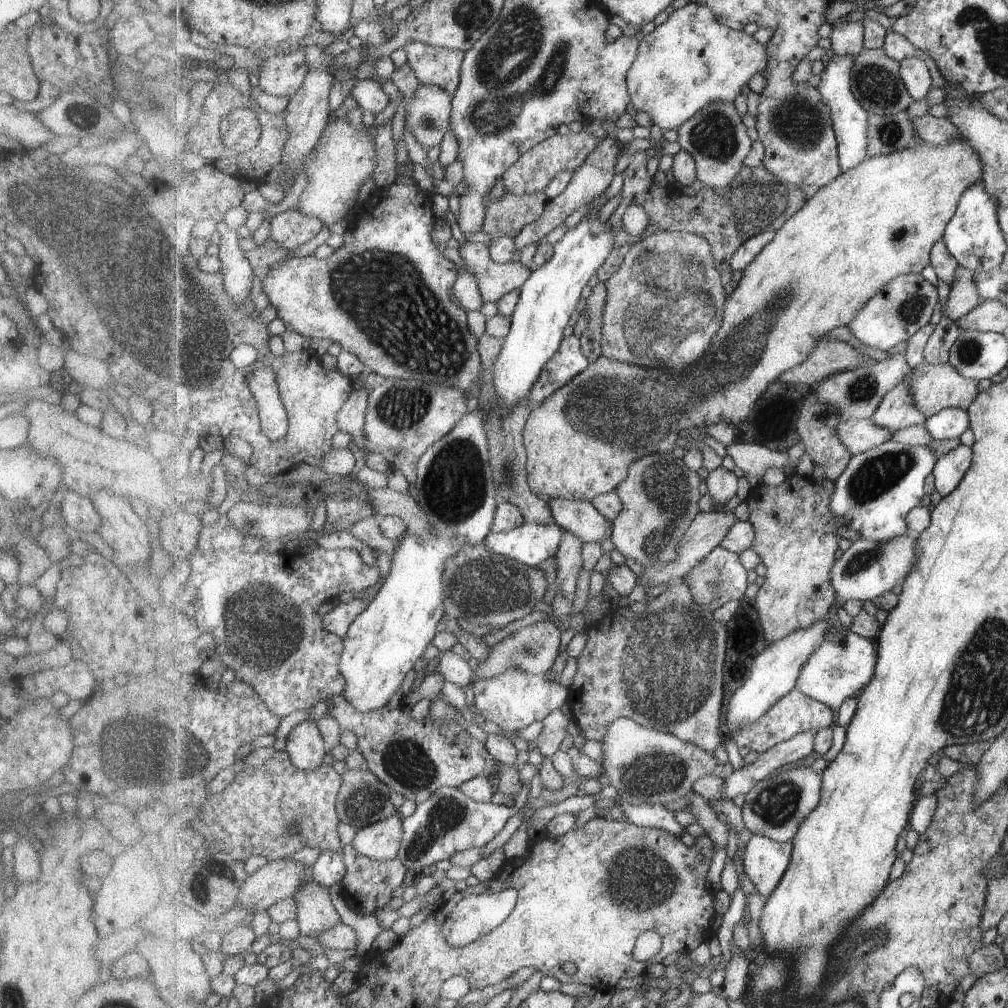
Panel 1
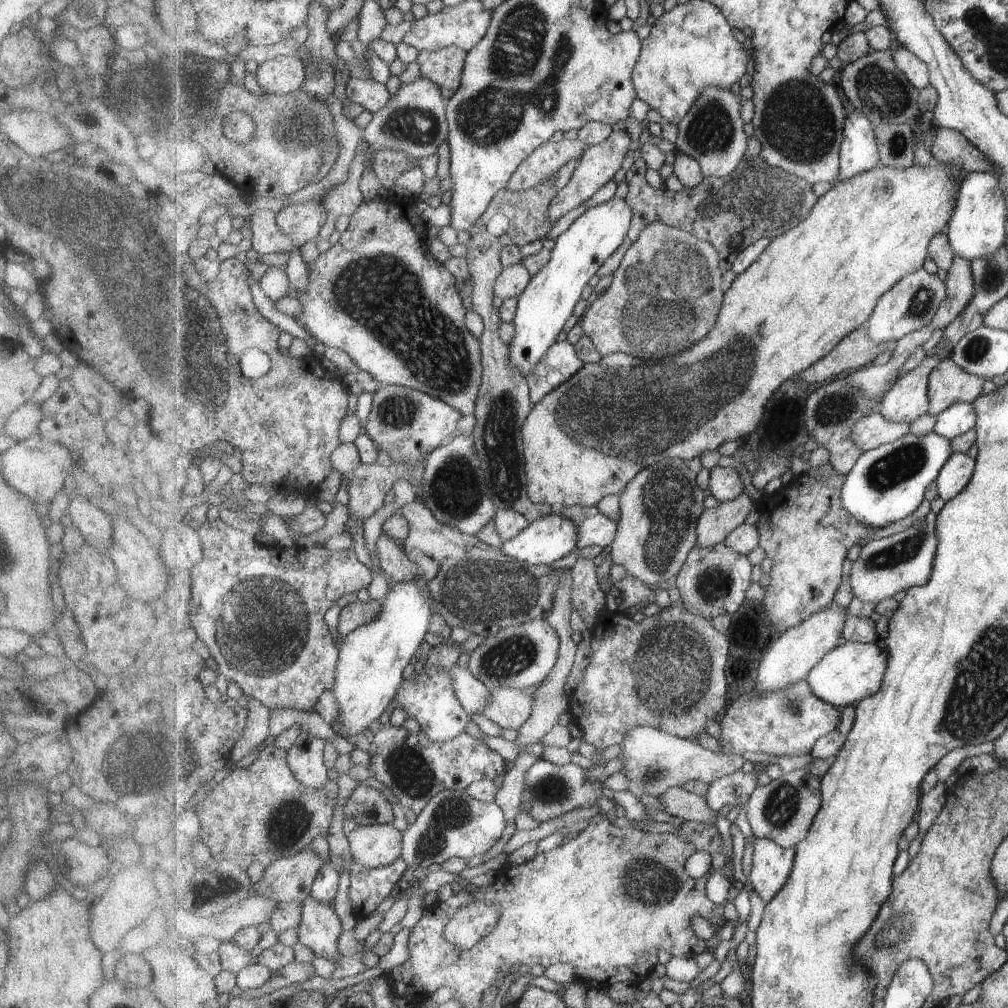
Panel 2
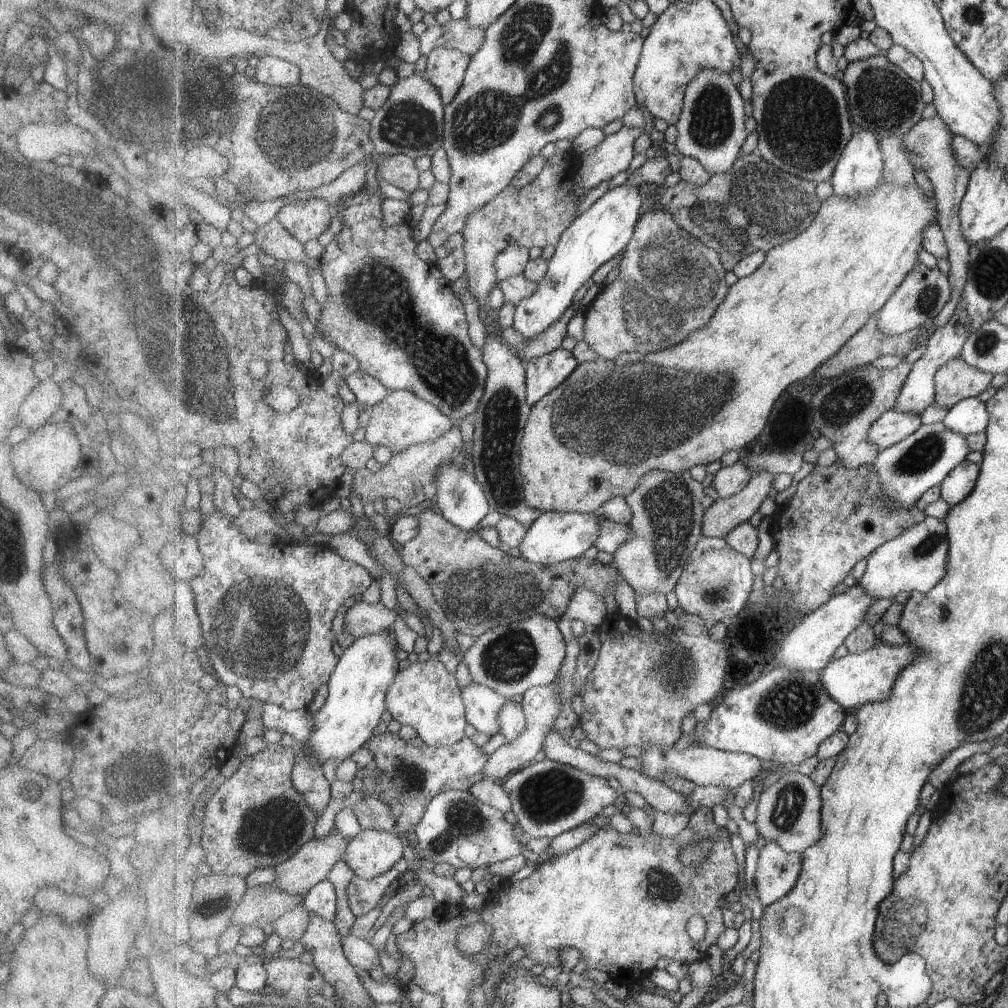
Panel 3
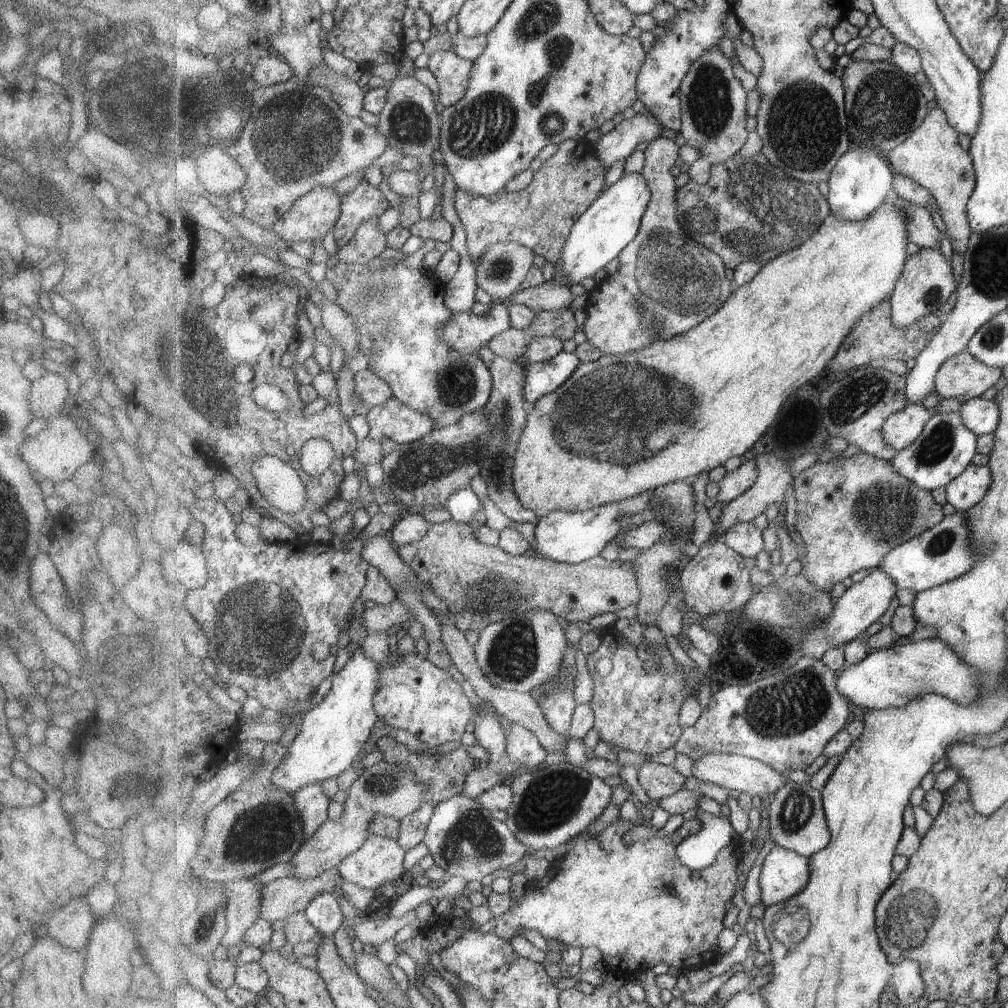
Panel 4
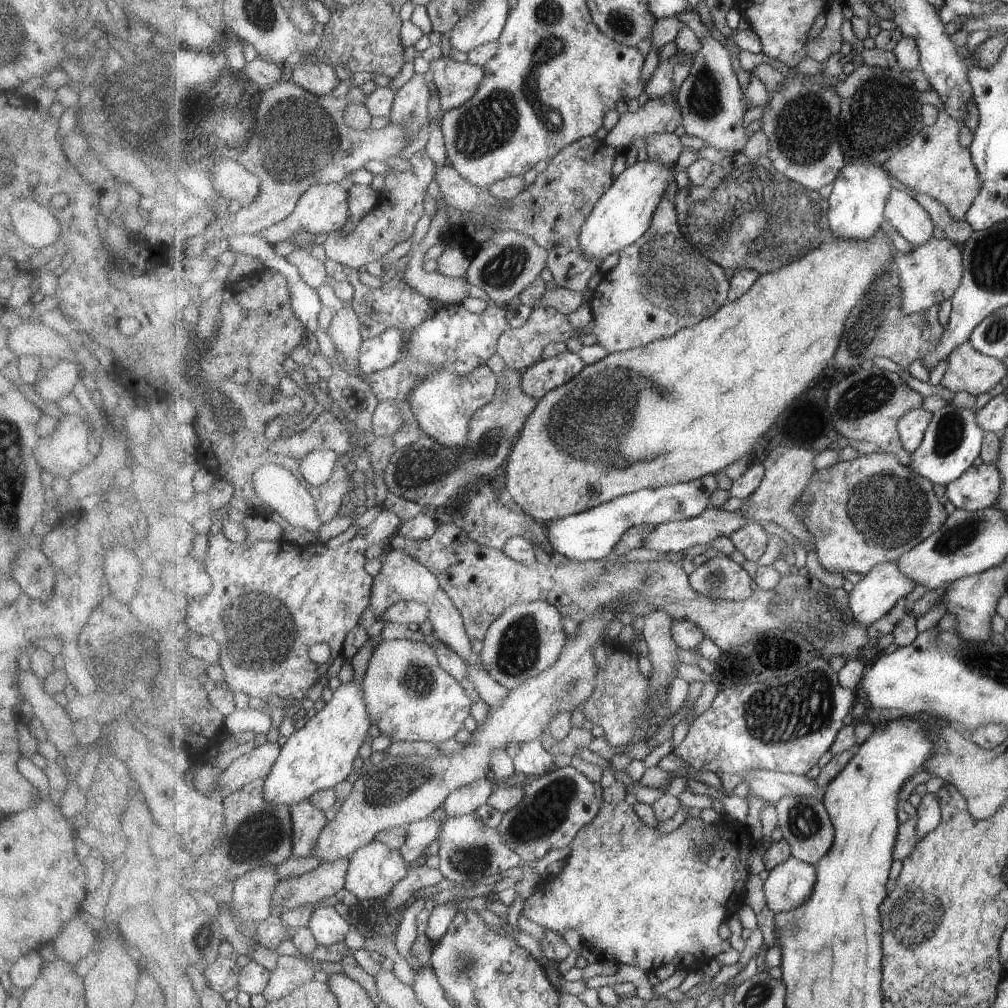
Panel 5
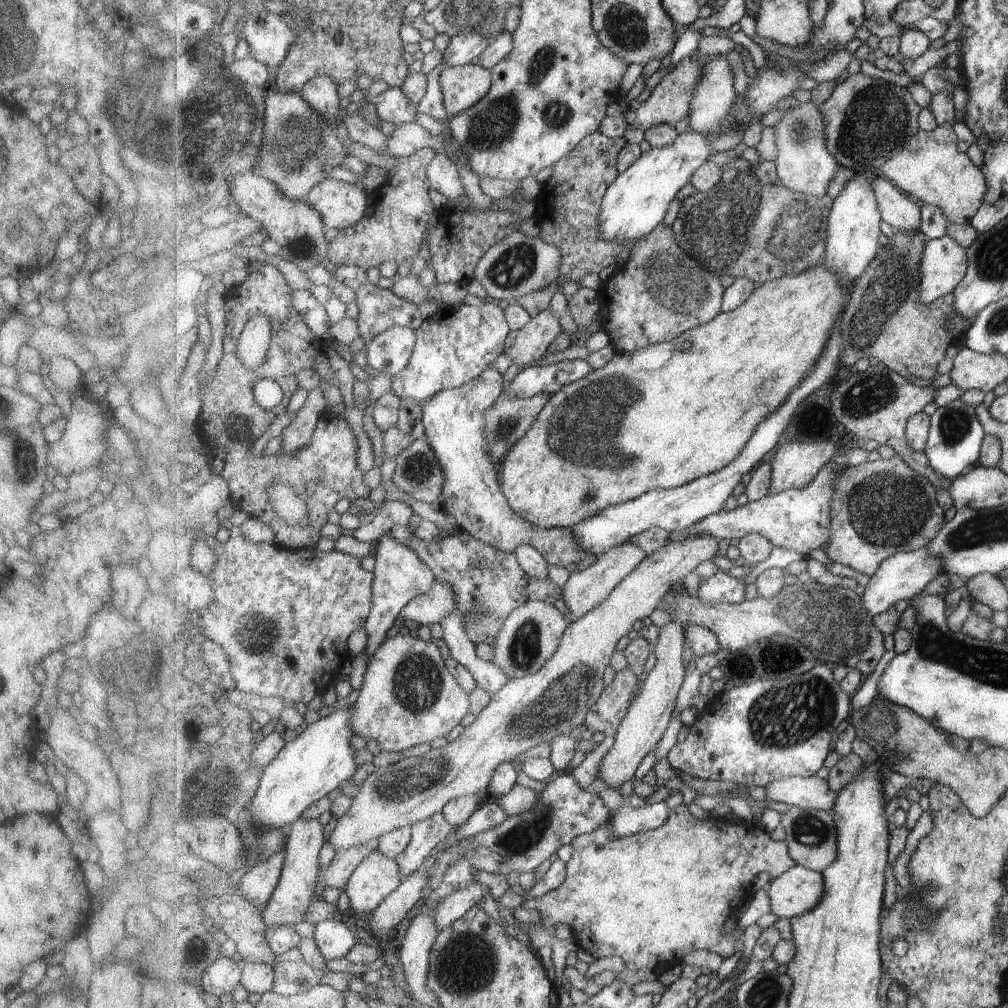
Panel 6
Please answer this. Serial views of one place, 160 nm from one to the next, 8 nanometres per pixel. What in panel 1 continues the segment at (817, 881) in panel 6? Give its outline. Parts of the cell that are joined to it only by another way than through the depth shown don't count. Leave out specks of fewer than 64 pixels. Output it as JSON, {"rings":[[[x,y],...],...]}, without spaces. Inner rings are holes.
{"rings":[[[753,835],[744,846],[744,871],[765,898],[776,891],[788,871],[793,847],[792,842],[780,843],[761,835]]]}

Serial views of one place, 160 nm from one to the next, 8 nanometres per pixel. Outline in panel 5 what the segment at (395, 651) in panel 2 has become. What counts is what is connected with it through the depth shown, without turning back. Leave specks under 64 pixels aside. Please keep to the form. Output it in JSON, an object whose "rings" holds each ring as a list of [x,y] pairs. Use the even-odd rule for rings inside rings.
{"rings":[[[353,680],[341,684],[317,716],[303,728],[295,730],[282,746],[279,758],[264,781],[265,800],[292,810],[319,790],[335,790],[351,772],[358,769],[359,750],[371,730],[371,724],[363,684]]]}

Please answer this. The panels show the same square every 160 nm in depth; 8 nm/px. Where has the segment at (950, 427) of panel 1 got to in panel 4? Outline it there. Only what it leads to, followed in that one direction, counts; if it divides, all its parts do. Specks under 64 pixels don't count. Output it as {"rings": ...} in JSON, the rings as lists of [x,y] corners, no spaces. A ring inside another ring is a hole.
{"rings":[[[975,396],[963,403],[960,410],[964,423],[979,436],[994,433],[1000,425],[1000,406],[992,400]]]}

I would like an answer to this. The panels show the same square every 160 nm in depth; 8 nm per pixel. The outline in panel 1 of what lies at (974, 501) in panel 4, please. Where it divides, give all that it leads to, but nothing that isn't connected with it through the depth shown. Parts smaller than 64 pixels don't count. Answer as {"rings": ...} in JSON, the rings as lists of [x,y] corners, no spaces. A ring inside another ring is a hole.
{"rings":[[[960,444],[955,450],[939,457],[934,468],[936,490],[941,497],[949,496],[968,474],[972,467],[974,450]]]}

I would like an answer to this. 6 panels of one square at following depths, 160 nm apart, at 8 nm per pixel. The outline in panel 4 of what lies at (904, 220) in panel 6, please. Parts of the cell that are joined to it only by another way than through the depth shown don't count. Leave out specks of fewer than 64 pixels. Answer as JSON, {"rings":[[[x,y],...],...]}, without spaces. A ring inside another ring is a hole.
{"rings":[[[897,196],[892,199],[908,217],[908,239],[910,242],[915,243],[921,249],[939,249],[941,239],[945,238],[945,235],[937,228],[935,220],[931,216],[931,211]]]}

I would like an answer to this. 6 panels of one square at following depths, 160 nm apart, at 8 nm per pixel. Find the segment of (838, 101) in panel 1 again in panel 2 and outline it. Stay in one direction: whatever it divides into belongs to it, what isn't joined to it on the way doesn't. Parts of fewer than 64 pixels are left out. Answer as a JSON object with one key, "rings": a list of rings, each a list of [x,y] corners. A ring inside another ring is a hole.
{"rings":[[[851,112],[840,148],[838,180],[852,179],[853,176],[881,166],[881,162],[875,124],[871,124],[871,120],[865,114]]]}

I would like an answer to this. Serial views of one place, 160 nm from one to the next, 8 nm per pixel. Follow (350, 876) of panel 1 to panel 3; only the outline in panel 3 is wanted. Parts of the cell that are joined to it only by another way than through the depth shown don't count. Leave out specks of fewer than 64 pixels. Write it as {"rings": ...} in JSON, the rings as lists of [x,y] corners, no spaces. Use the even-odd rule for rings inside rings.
{"rings":[[[401,859],[391,870],[376,879],[364,879],[352,875],[348,895],[353,914],[355,916],[369,914],[381,902],[381,898],[390,895],[395,890],[397,878],[401,878],[407,870],[409,870],[409,862]]]}

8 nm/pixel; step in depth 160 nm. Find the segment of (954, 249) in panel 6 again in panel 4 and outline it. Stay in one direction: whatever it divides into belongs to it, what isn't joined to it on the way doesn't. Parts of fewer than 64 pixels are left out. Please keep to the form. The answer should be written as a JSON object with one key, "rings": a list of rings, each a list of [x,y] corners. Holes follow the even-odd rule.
{"rings":[[[924,248],[914,255],[909,255],[903,274],[890,296],[893,322],[899,328],[907,328],[928,314],[940,314],[939,308],[957,289],[958,283],[953,274],[953,264],[940,249]]]}

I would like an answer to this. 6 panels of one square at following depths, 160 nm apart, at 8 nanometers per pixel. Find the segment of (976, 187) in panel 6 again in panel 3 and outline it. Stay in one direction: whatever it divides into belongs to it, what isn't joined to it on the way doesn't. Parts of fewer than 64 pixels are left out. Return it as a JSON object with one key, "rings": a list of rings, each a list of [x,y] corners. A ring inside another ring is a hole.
{"rings":[[[936,114],[930,119],[921,119],[902,138],[905,148],[908,150],[911,162],[916,166],[916,170],[923,170],[924,174],[932,183],[934,189],[934,200],[939,212],[938,225],[943,229],[948,246],[948,262],[950,263],[949,278],[952,284],[952,299],[945,305],[945,308],[936,316],[933,324],[929,326],[923,340],[929,337],[939,328],[944,327],[952,318],[959,307],[964,296],[964,290],[969,282],[970,268],[970,242],[962,231],[960,219],[960,206],[964,196],[968,191],[972,170],[965,168],[958,163],[958,158],[954,153],[953,137],[954,132],[949,125]]]}

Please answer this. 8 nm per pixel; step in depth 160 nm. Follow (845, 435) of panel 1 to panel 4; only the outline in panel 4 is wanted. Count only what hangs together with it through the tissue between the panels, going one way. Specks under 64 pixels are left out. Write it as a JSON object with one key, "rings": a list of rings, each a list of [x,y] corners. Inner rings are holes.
{"rings":[[[909,403],[902,411],[892,414],[884,424],[885,440],[898,451],[911,446],[922,435],[934,412],[921,403]]]}

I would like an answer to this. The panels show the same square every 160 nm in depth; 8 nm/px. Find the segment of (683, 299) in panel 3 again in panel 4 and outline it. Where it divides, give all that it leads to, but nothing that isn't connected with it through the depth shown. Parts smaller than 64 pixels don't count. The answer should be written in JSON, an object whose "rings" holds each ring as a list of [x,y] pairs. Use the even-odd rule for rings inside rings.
{"rings":[[[659,137],[644,150],[646,165],[644,177],[652,188],[652,199],[643,215],[639,234],[618,256],[620,267],[616,273],[603,279],[594,291],[588,292],[585,309],[588,317],[582,329],[588,341],[605,355],[624,355],[683,334],[710,318],[733,294],[733,284],[727,278],[725,261],[713,251],[697,244],[687,233],[687,227],[678,214],[678,187],[675,184],[676,168],[680,164],[677,142]]]}

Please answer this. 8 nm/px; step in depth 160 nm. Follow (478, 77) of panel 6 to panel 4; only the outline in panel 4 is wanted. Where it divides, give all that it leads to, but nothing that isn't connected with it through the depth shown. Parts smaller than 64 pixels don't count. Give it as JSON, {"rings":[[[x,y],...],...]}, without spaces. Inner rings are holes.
{"rings":[[[437,51],[430,56],[427,68],[431,69],[433,74],[437,77],[439,86],[437,99],[441,107],[444,108],[453,106],[461,99],[465,98],[473,67],[473,61],[461,58],[456,52],[453,51]]]}

